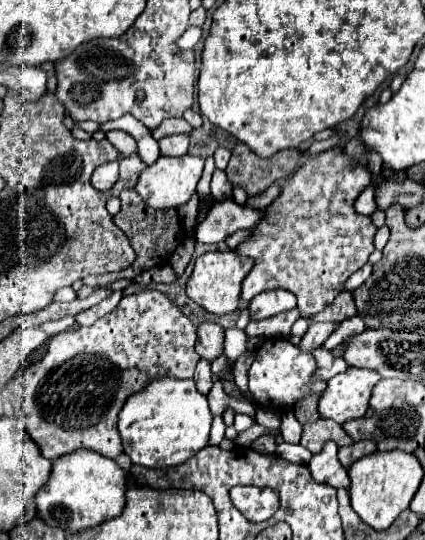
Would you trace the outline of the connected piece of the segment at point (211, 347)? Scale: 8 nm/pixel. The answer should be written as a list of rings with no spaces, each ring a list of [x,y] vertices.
[[[217,323],[199,325],[197,337],[199,339],[195,343],[195,351],[201,359],[207,359],[211,363],[219,355],[223,355],[223,329]]]

